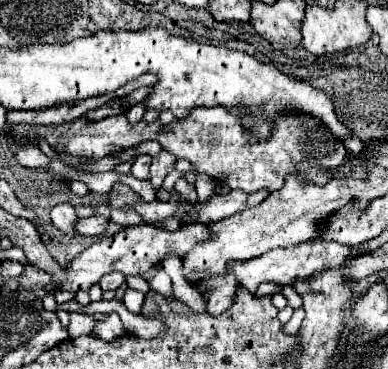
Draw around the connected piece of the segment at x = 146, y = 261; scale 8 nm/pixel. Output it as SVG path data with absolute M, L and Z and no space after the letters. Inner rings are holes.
M147 224L129 226L117 232L115 236L107 236L101 242L91 244L81 254L77 254L65 268L65 282L61 282L61 286L53 286L53 292L89 290L93 284L101 280L101 276L113 270L123 274L145 274L151 268L159 266L167 254L177 254L179 258L183 258L193 246L197 246L197 242L203 242L205 238L209 238L209 234L211 230L207 224L185 224L185 226L179 226L175 232L157 228L157 226L147 226Z

